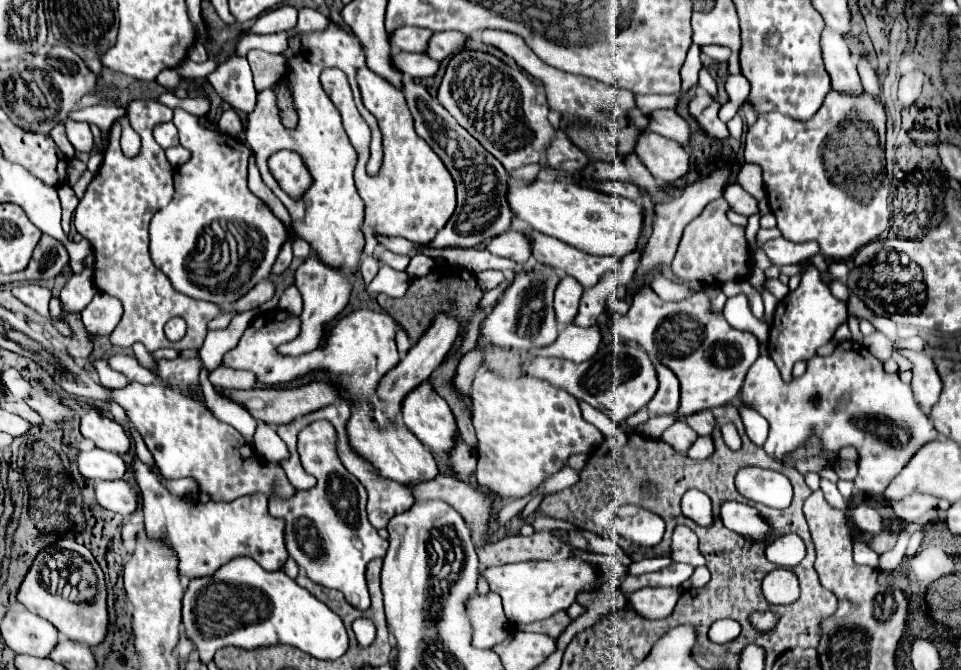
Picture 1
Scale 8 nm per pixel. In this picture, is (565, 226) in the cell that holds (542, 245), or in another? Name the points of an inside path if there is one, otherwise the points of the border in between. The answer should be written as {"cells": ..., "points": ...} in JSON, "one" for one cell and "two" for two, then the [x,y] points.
{"cells":"two","points":[[525,226],[575,246],[575,248],[580,248],[582,251],[592,255],[611,255],[618,258]]}

